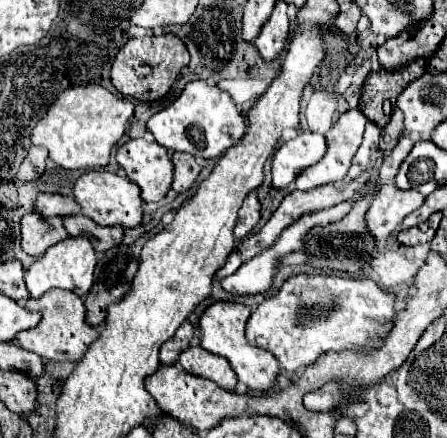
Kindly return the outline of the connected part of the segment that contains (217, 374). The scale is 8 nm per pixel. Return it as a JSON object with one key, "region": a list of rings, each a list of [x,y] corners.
{"region":[[[190,347],[180,355],[180,365],[184,371],[196,375],[196,377],[204,377],[214,381],[216,385],[220,385],[222,389],[232,391],[234,385],[238,383],[238,379],[234,379],[234,371],[230,371],[230,363],[224,361],[222,357],[210,355],[206,349],[202,347]]]}

